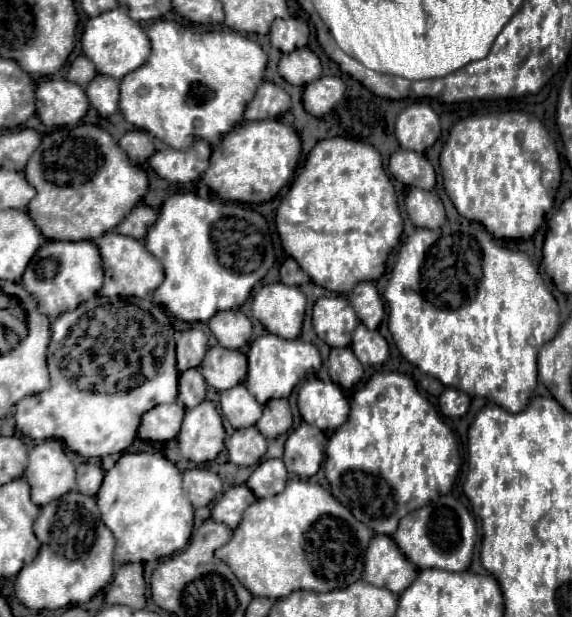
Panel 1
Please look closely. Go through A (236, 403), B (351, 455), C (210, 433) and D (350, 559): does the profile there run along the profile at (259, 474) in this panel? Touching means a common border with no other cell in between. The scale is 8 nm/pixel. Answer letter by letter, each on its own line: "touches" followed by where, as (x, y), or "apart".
A: apart
B: apart
C: apart
D: touches (277, 492)

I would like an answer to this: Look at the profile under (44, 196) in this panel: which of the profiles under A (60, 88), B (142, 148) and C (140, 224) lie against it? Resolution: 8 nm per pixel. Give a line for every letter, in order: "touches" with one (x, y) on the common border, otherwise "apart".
A: touches (65, 126)
B: touches (127, 154)
C: touches (127, 214)

